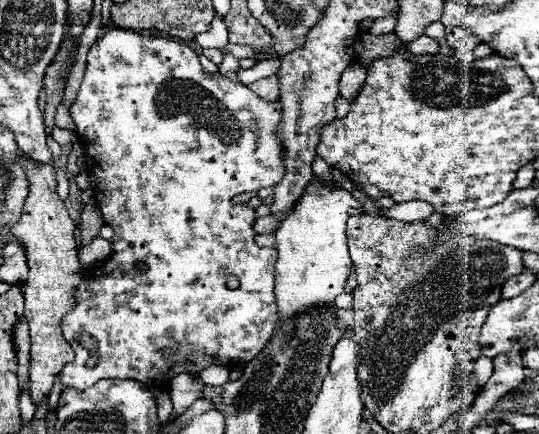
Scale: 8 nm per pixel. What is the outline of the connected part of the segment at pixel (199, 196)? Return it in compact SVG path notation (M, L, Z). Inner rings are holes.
M112 27L110 31L106 31L106 35L102 39L96 39L96 43L88 51L84 81L80 85L76 101L70 107L70 115L76 123L80 139L84 141L86 157L88 157L88 165L90 165L88 169L98 179L96 203L102 211L104 223L114 229L114 237L112 237L110 259L106 259L100 267L92 269L90 271L92 275L88 273L88 269L84 271L84 277L74 291L76 305L70 313L66 313L66 317L62 317L62 335L72 345L72 349L76 353L74 361L70 365L66 365L60 373L62 387L64 389L72 387L72 389L84 391L92 383L98 383L100 379L136 379L144 385L150 385L152 395L156 397L158 389L168 391L170 389L168 383L180 373L200 375L200 371L210 365L226 365L228 367L232 363L252 361L252 357L256 357L264 349L264 345L268 345L268 341L278 325L278 311L276 311L276 297L274 297L274 265L276 265L278 253L276 253L276 249L262 249L256 245L254 221L258 219L258 215L256 215L254 207L236 205L236 203L232 203L232 199L234 199L234 195L244 193L244 191L272 187L272 185L276 185L276 181L280 181L280 177L284 177L284 157L282 157L284 153L282 153L280 141L276 137L278 123L282 117L280 99L264 101L256 93L252 93L246 85L234 83L220 73L204 71L198 61L198 55L190 47L180 49L178 41L172 41L172 39L166 39L160 35L142 35L142 33ZM140 263L144 265L144 269L138 267ZM230 273L240 277L240 287L234 291L226 287L226 277ZM76 333L88 333L98 341L100 365L96 365L94 369L86 367L88 351L72 339Z

